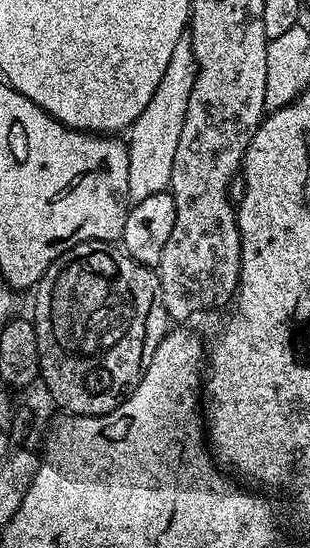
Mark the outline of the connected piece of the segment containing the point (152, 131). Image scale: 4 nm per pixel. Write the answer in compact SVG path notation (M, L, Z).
M189 37L176 40L172 56L174 58L168 60L168 68L164 68L164 76L160 76L158 90L152 92L150 106L136 116L128 131L126 151L131 203L144 200L144 196L156 196L156 192L166 190L170 185L172 160L176 160L176 144L180 144L180 131L184 128L184 116L188 112L188 96L192 96L192 84L196 84L198 79L194 46Z

